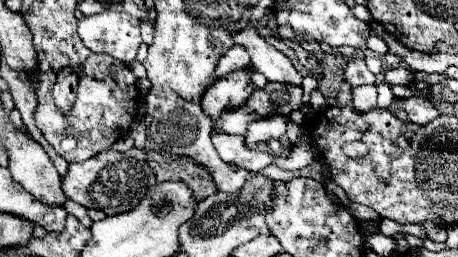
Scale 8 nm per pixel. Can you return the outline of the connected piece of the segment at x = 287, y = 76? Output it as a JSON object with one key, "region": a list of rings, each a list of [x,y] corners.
{"region":[[[246,24],[246,28],[242,28],[240,32],[234,32],[232,40],[234,44],[246,48],[252,60],[252,68],[262,72],[270,82],[282,82],[282,84],[302,82],[302,76],[292,66],[290,58],[272,44],[268,44],[252,24]]]}

